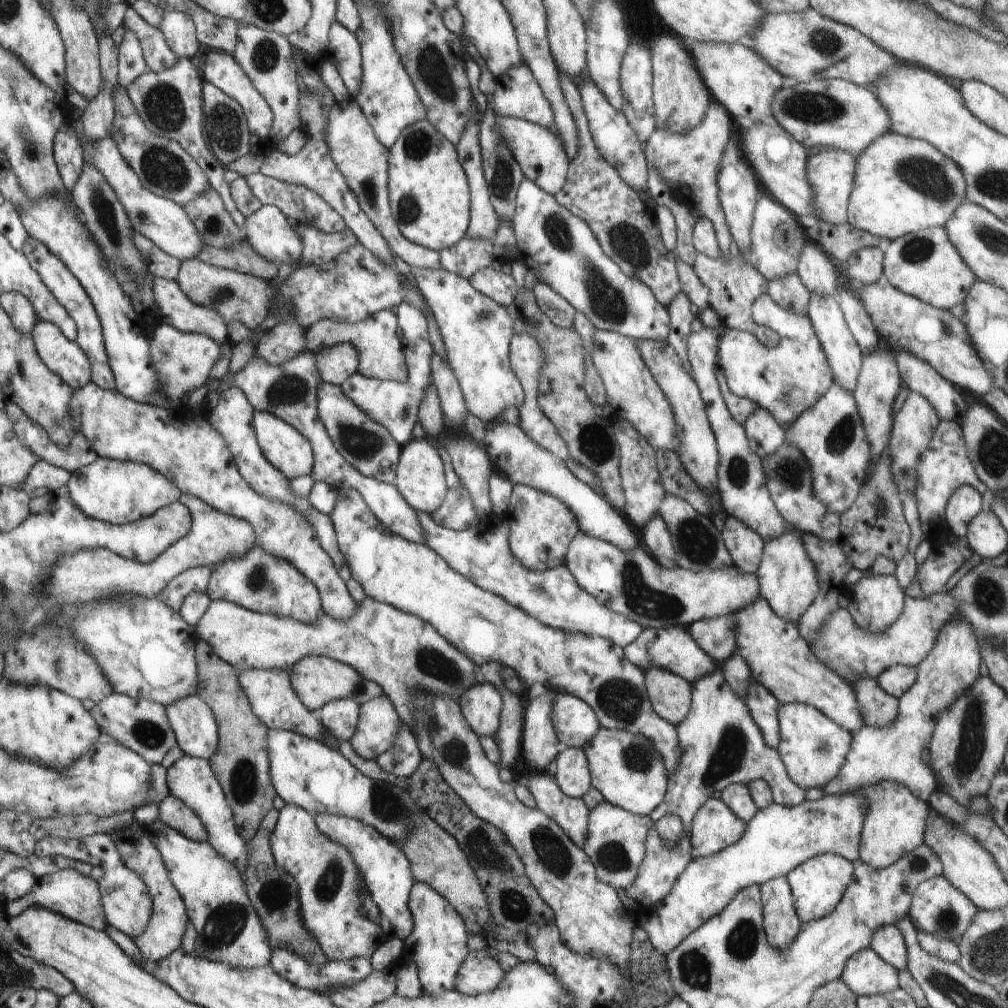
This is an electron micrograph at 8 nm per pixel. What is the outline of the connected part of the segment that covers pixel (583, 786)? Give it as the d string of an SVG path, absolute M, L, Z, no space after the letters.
M567 748L557 754L553 780L567 798L583 798L593 788L585 752L581 748Z

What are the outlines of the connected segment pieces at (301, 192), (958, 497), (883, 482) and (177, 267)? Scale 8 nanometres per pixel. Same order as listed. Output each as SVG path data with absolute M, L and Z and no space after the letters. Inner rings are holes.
M257 172L257 174L251 174L247 176L247 182L249 186L253 188L255 196L265 204L265 206L279 206L279 210L283 210L283 214L291 220L297 220L297 224L305 224L309 222L311 226L327 232L327 234L337 234L337 232L347 232L349 226L347 226L347 220L323 198L319 196L315 190L303 186L303 184L289 184L285 180L279 180L279 178L273 178L273 176L265 176L263 172Z
M959 486L945 504L945 524L951 532L951 536L965 538L967 536L967 524L971 518L979 512L985 512L985 504L981 500L983 496L971 488L971 486Z
M885 446L881 458L871 466L871 474L863 482L853 506L841 514L841 532L837 544L841 546L845 558L853 564L855 570L869 570L877 556L885 556L891 562L899 562L909 552L911 530L903 516L903 496L899 494L897 484L891 474L891 454L889 446Z
M135 232L135 244L137 244L139 252L145 256L145 260L149 260L149 270L157 278L179 280L179 274L181 274L181 268L183 268L183 260L175 258L173 254L167 254L155 242L151 242L147 236L143 236L139 232Z

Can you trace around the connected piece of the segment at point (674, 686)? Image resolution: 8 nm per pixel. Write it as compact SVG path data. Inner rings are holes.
M653 666L645 672L645 688L651 708L661 720L667 720L673 726L685 720L691 710L693 684L671 674L669 670Z

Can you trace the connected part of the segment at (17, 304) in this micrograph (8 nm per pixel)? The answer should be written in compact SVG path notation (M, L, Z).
M5 292L1 294L1 304L7 310L7 314L13 318L17 330L21 330L23 334L33 336L35 334L35 326L39 326L39 312L35 310L35 304L19 292Z

